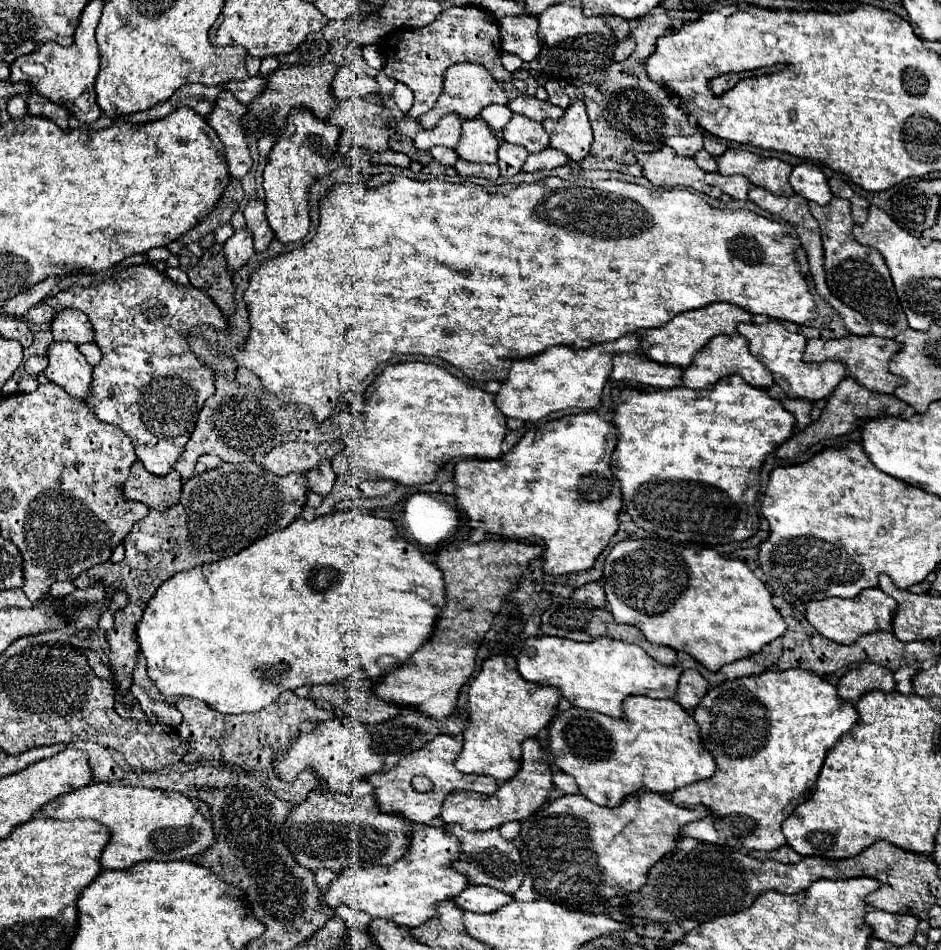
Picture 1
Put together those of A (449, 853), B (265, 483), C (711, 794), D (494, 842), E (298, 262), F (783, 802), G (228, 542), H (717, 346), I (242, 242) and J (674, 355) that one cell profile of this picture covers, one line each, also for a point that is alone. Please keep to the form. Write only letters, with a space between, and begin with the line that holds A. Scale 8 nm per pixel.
A
B G
C F
D
E
H
I
J

